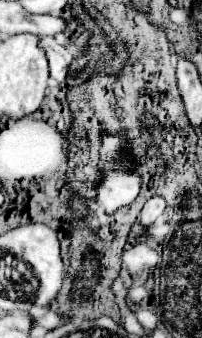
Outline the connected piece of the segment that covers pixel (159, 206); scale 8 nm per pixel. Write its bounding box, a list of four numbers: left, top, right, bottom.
[140,196,164,226]

